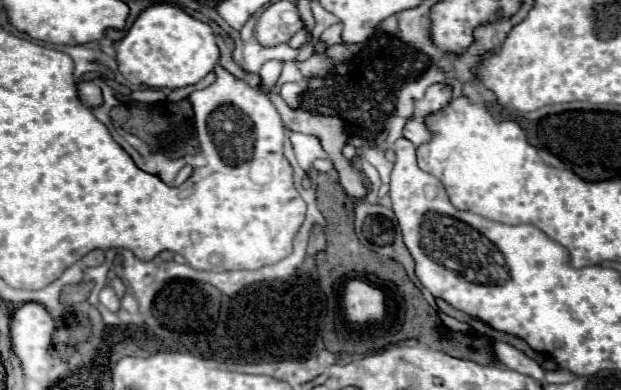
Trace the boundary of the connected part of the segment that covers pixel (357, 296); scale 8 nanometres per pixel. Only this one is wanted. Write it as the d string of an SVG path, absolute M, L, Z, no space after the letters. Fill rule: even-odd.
M350 280L342 292L346 318L356 324L380 322L386 316L384 292L364 280Z

